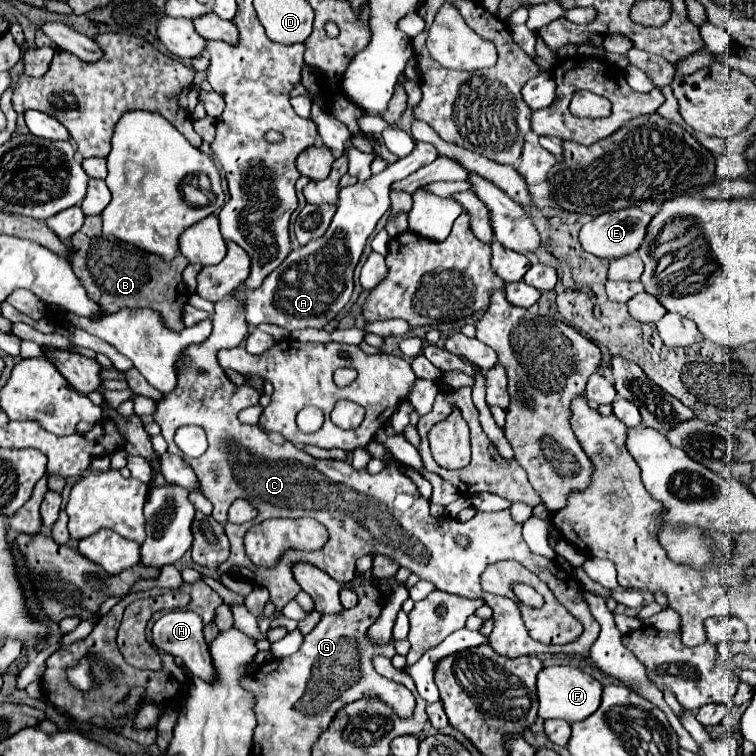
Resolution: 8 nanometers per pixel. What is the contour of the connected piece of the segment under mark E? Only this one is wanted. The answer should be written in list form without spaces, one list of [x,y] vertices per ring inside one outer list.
[[[628,207],[628,209],[620,209],[620,211],[602,213],[580,229],[580,243],[588,253],[592,253],[596,257],[604,257],[604,259],[624,257],[628,253],[634,253],[642,245],[650,219],[652,219],[652,215],[644,213],[640,207]]]

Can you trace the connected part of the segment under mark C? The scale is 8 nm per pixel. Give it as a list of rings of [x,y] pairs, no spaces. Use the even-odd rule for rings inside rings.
[[[230,293],[226,299],[218,301],[218,317],[212,317],[214,331],[202,345],[190,345],[186,353],[182,353],[180,361],[186,357],[186,365],[180,367],[178,385],[172,393],[168,393],[154,413],[154,421],[162,427],[162,435],[168,443],[168,451],[174,455],[182,455],[182,451],[174,443],[174,433],[182,425],[200,425],[208,435],[208,451],[198,459],[188,459],[200,485],[206,491],[206,499],[214,505],[212,517],[224,527],[226,537],[230,539],[230,557],[218,569],[220,573],[242,573],[244,579],[258,583],[270,591],[270,599],[276,605],[276,611],[296,597],[300,585],[294,581],[292,565],[296,561],[306,561],[318,565],[322,571],[330,573],[338,583],[350,581],[354,573],[354,563],[358,557],[366,553],[384,553],[398,561],[402,567],[408,567],[412,573],[420,575],[426,581],[432,581],[438,589],[464,595],[468,599],[482,599],[486,605],[494,609],[494,631],[490,635],[490,645],[494,651],[510,657],[518,655],[538,655],[538,653],[582,653],[588,657],[590,645],[598,639],[600,625],[592,617],[588,605],[578,593],[578,581],[570,573],[562,573],[556,561],[548,561],[546,557],[530,553],[524,537],[522,525],[516,523],[508,509],[496,513],[478,511],[472,519],[460,522],[446,516],[432,517],[428,511],[428,499],[418,493],[418,487],[410,477],[406,477],[396,465],[388,465],[384,471],[372,475],[364,469],[354,469],[348,461],[320,461],[312,455],[300,451],[292,443],[276,445],[268,439],[260,425],[244,425],[238,421],[238,413],[242,407],[256,405],[260,395],[248,387],[236,387],[224,373],[224,369],[216,363],[218,349],[238,347],[248,335],[246,309],[244,305]],[[214,465],[218,465],[218,481],[212,479]],[[234,499],[250,501],[260,515],[256,517],[260,523],[266,519],[278,517],[312,517],[322,523],[328,531],[328,541],[316,551],[286,551],[278,559],[274,567],[258,567],[244,553],[244,535],[254,525],[248,521],[244,525],[228,523],[228,507]],[[466,535],[468,547],[458,547],[456,537]],[[514,559],[526,565],[538,579],[542,579],[548,589],[554,593],[558,603],[562,603],[582,625],[584,633],[578,641],[566,645],[544,645],[528,637],[522,615],[518,611],[518,603],[508,597],[494,597],[484,593],[480,587],[480,573],[496,561]]]

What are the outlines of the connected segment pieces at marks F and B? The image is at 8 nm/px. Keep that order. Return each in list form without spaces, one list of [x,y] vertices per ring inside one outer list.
[[[544,667],[538,673],[538,701],[540,701],[540,717],[542,719],[564,719],[568,723],[582,721],[590,717],[600,707],[602,685],[592,675],[584,673],[576,667]]]
[[[96,215],[96,217],[86,217],[82,229],[72,235],[68,263],[72,265],[88,297],[96,305],[100,305],[106,315],[116,313],[122,307],[128,307],[128,309],[150,307],[162,315],[162,321],[170,331],[184,329],[182,311],[184,311],[184,305],[188,303],[188,291],[182,281],[182,271],[188,265],[188,261],[180,253],[172,261],[164,261],[162,257],[142,251],[134,245],[130,245],[128,249],[124,243],[116,239],[104,241],[102,219],[100,215]]]

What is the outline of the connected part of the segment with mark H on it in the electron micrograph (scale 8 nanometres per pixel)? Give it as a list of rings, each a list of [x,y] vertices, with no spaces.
[[[176,609],[176,611],[170,611],[166,615],[162,615],[154,627],[152,627],[152,643],[158,647],[158,649],[164,649],[168,651],[170,655],[178,655],[186,665],[188,669],[194,673],[194,677],[202,677],[204,681],[212,681],[214,679],[214,667],[212,667],[212,657],[208,653],[208,645],[204,641],[204,635],[202,635],[202,617],[194,611],[188,611],[188,609]]]

